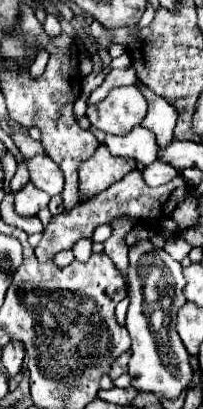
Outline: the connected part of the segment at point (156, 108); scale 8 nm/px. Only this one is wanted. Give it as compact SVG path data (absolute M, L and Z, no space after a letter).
M136 82L136 86L142 90L144 98L150 102L150 108L148 108L148 114L142 122L142 126L146 126L156 136L156 142L160 146L166 146L168 142L172 142L172 130L176 124L176 110L170 108L160 96L152 96L150 90L142 82Z

